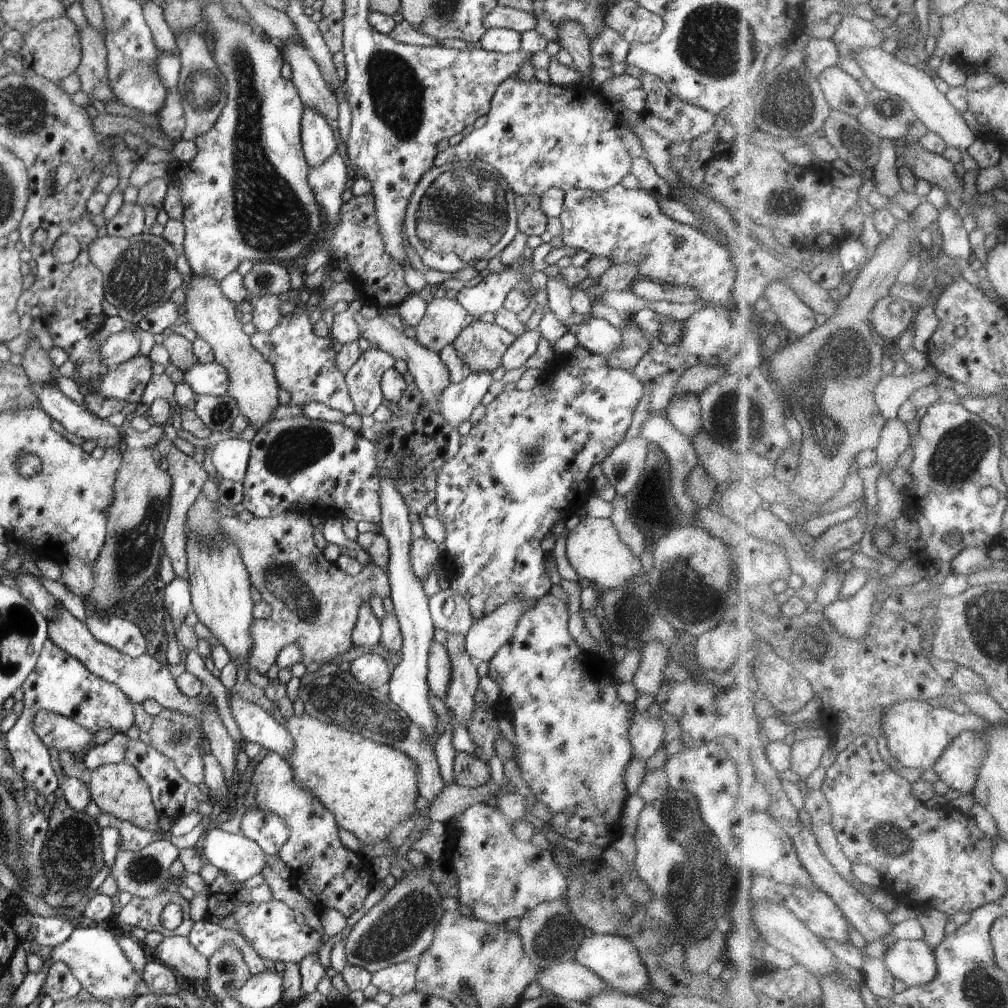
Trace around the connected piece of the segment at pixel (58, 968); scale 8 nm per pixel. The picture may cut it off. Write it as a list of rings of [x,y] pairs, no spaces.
[[[59,961],[50,966],[41,993],[59,1002],[76,997],[81,989],[82,986],[72,974],[72,970],[64,962]]]

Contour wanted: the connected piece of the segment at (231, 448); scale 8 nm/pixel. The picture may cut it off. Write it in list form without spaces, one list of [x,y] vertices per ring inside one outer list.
[[[229,438],[222,440],[212,450],[212,464],[222,479],[243,481],[251,452],[251,444],[246,440]]]

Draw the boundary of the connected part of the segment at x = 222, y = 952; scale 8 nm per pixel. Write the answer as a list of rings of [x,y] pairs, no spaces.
[[[224,944],[210,956],[208,966],[208,991],[216,995],[217,1002],[230,996],[235,997],[251,973],[243,955],[234,944]]]

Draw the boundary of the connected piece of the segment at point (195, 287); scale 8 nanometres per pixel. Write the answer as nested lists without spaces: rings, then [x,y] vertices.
[[[192,276],[186,290],[186,318],[197,337],[206,340],[212,348],[215,362],[224,366],[229,378],[227,395],[236,400],[240,415],[248,418],[248,424],[259,429],[272,422],[273,412],[280,402],[280,386],[272,364],[252,346],[251,337],[242,329],[235,303],[221,292],[219,282],[210,276]]]

